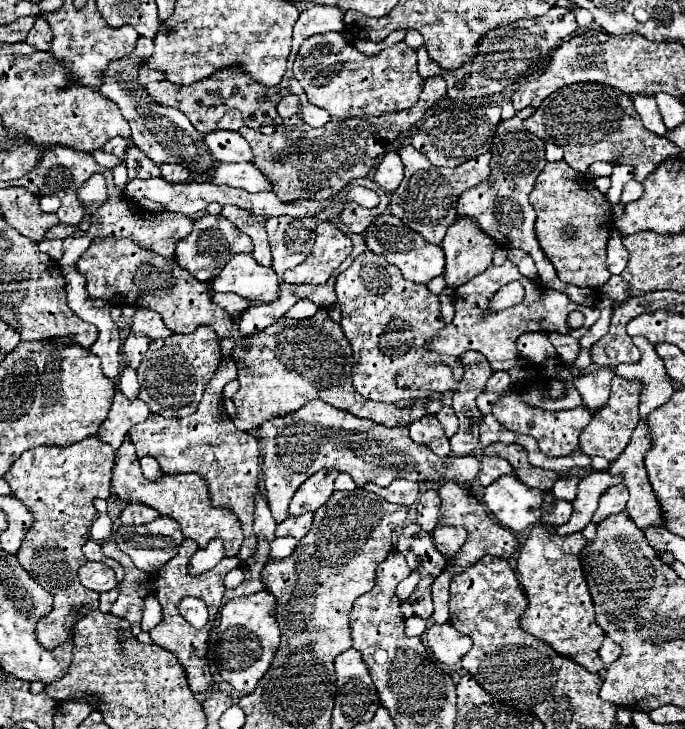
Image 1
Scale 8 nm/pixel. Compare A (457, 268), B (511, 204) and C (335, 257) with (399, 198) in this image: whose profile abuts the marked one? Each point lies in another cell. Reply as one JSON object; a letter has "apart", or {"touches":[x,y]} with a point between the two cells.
{"A":{"touches":[447,229]},"B":{"touches":[476,183]},"C":"apart"}

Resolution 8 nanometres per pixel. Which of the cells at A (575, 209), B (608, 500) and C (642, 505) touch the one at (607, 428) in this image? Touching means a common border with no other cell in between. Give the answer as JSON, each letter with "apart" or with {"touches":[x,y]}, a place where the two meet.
{"A":"apart","B":"apart","C":{"touches":[628,441]}}

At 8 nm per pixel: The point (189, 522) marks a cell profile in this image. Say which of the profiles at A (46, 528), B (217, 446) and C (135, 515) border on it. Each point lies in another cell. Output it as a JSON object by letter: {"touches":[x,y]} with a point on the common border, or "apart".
{"A":{"touches":[112,468]},"B":{"touches":[213,504]},"C":{"touches":[146,505]}}

